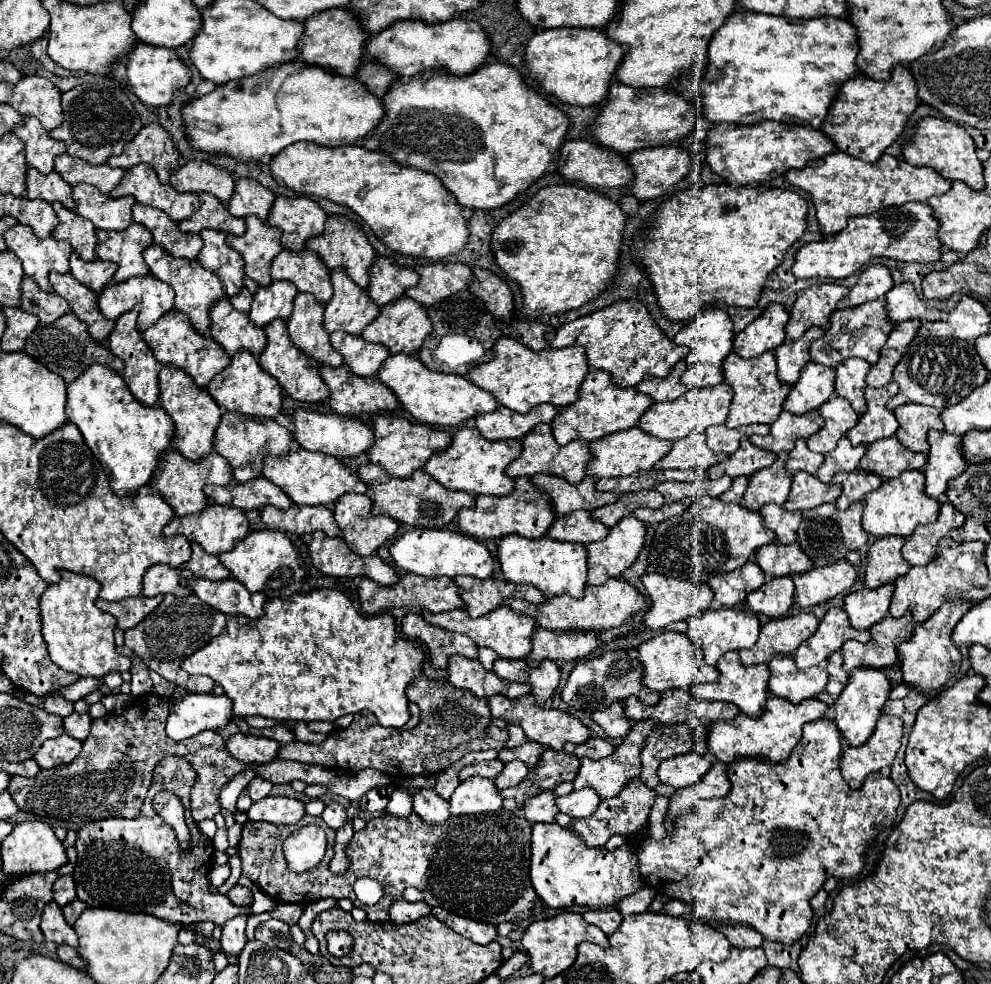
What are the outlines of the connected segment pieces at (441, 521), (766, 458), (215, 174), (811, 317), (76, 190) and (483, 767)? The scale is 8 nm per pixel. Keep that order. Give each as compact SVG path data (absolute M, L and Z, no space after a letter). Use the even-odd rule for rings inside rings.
M364 464L360 466L358 476L368 484L370 496L374 492L372 514L392 516L394 520L416 526L416 528L436 528L436 526L444 528L456 518L458 510L468 506L472 508L476 504L474 496L470 496L468 492L448 490L440 482L436 482L432 476L428 476L424 470L416 470L412 478L394 478L394 476L390 478L388 472L384 472L384 468L380 468L378 464ZM430 508L436 508L436 516L430 516Z
M748 438L740 440L740 448L722 464L712 466L708 470L710 478L720 478L722 474L736 478L736 476L752 476L754 472L758 472L760 468L770 466L776 460L774 452L762 450L758 446L754 446Z
M186 162L178 170L172 172L170 184L178 192L192 192L192 194L214 194L222 204L232 196L234 192L234 180L228 172L224 172L218 166L212 166L208 162Z
M830 280L818 282L806 290L798 290L796 302L790 310L790 320L786 324L786 334L796 340L810 326L828 328L830 314L844 296L848 296L848 288Z
M78 184L72 188L76 200L76 214L90 220L96 230L126 230L132 224L134 196L108 198L90 184Z
M490 760L490 762L480 762L480 764L472 764L472 766L464 766L458 774L460 780L468 780L472 776L480 776L480 778L490 778L494 780L498 774L502 772L502 762L500 760Z

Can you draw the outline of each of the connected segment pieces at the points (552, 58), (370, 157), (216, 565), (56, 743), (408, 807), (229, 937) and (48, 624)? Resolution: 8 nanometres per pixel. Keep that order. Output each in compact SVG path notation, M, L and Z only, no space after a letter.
M550 28L536 32L528 40L524 58L530 58L530 76L546 94L556 96L562 104L594 106L604 100L624 50L596 28Z
M296 142L272 158L270 172L272 178L300 196L322 196L354 210L384 246L402 256L440 260L460 252L468 240L468 226L460 214L462 206L442 182L430 172L398 166L384 152Z
M196 542L192 544L192 558L188 564L184 564L184 568L188 568L194 576L208 580L226 580L232 576L228 568L218 560L218 556L204 552L204 548L200 548Z
M62 734L58 738L46 740L42 748L34 754L34 760L38 762L40 768L58 768L58 766L70 764L78 756L80 748L82 748L80 740L68 734Z
M398 788L394 790L394 794L390 796L390 802L386 806L386 812L392 816L408 816L412 814L412 798L408 792L400 792Z
M238 916L238 918L232 918L228 920L224 926L222 926L224 934L222 934L222 952L226 956L230 956L232 960L236 960L246 944L246 916Z
M62 572L58 584L50 584L40 600L42 616L42 636L48 646L50 658L54 664L78 676L102 678L108 672L126 672L130 670L130 660L120 656L114 646L114 628L116 618L108 612L96 608L96 598L100 592L100 582L84 576Z

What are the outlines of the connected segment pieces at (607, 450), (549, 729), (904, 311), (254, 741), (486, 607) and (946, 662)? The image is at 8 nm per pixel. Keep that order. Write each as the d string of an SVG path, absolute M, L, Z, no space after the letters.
M638 426L628 428L628 430L620 430L616 434L608 434L604 438L590 442L590 450L592 450L594 458L592 458L586 474L594 476L594 478L612 478L612 476L630 476L636 472L646 472L662 456L666 456L670 452L670 448L672 448L670 440L660 440L652 434L646 434Z
M526 694L526 696L520 696L516 700L508 700L506 696L490 696L490 712L494 718L502 718L504 722L508 724L520 724L526 738L532 740L532 742L538 742L538 744L544 744L556 752L564 752L564 744L566 742L572 742L572 744L584 744L588 738L590 738L590 730L578 720L574 718L572 714L568 712L562 712L562 710L554 710L554 708L540 708L536 706L534 702L534 696L532 694Z
M908 282L894 286L886 294L886 302L888 302L888 316L892 318L892 322L904 322L912 318L918 318L918 320L942 318L942 312L936 308L930 308L926 300L920 298L920 294Z
M234 734L226 742L228 752L242 762L252 762L252 764L266 764L278 758L280 744L272 738L258 738L258 736L246 736L246 734Z
M458 576L454 578L454 582L460 586L460 594L466 602L466 612L472 618L478 618L496 610L508 598L524 598L532 604L544 604L546 600L546 596L542 596L538 588L528 584L514 584L502 578L476 580L468 576Z
M946 600L924 624L914 626L912 640L900 644L898 648L902 678L908 686L912 686L918 692L930 692L930 690L942 688L958 674L960 650L952 642L952 630L972 606L974 604L970 600Z

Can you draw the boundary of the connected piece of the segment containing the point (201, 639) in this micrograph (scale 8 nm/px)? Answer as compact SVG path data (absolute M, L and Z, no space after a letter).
M166 594L162 604L152 614L148 614L138 626L124 632L124 644L162 678L186 688L188 692L210 694L214 688L214 680L200 680L200 676L190 676L180 668L180 664L184 658L194 654L198 648L204 648L212 638L224 632L226 624L226 614L216 608L208 608L208 604L204 604L198 596L192 594L186 598L176 598L174 594Z

